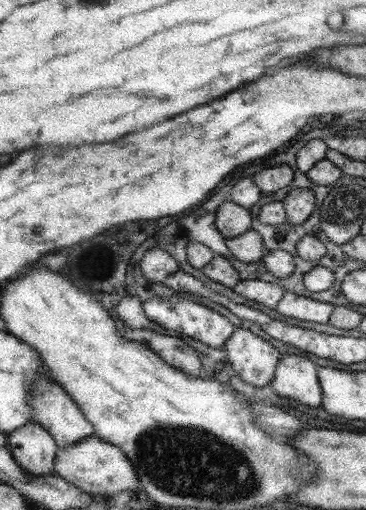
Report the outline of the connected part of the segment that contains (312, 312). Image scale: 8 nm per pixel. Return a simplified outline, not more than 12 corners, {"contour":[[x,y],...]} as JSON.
{"contour":[[291,291],[275,311],[298,321],[326,325],[333,304]]}

